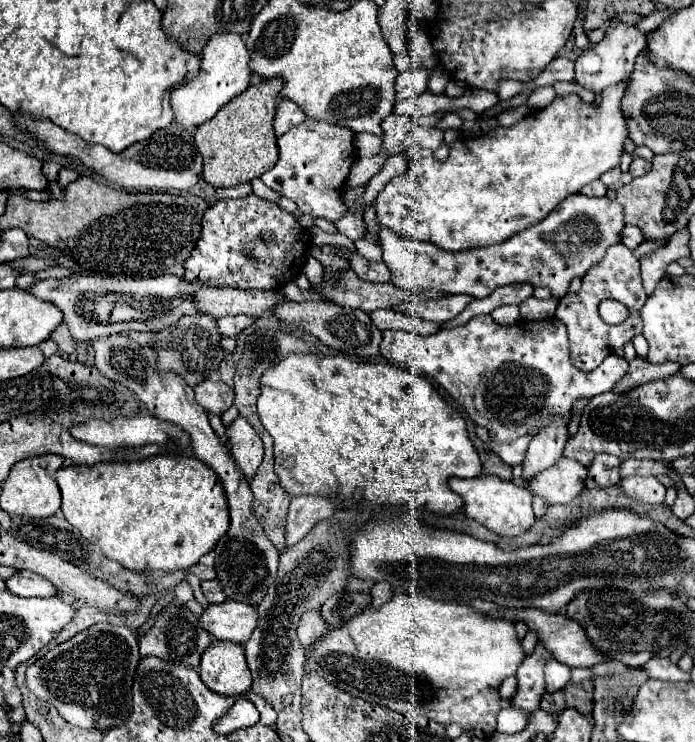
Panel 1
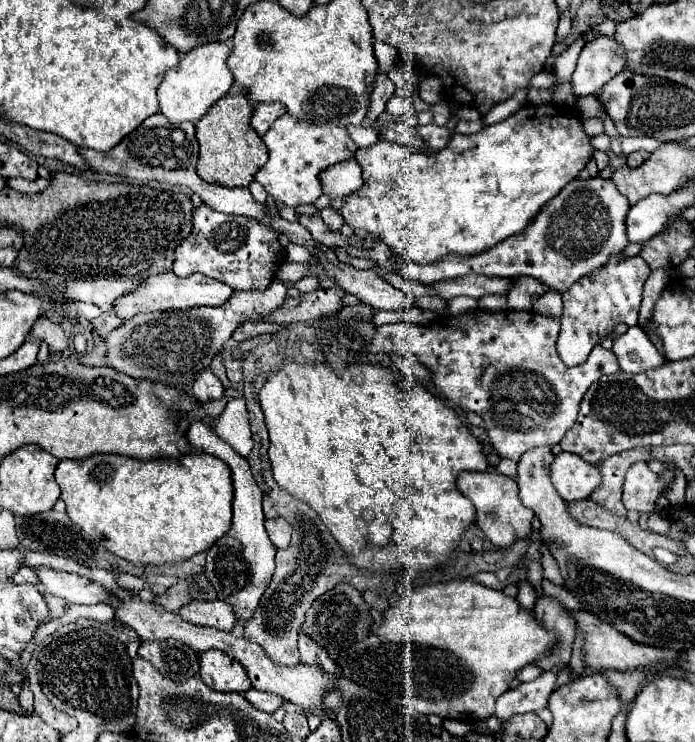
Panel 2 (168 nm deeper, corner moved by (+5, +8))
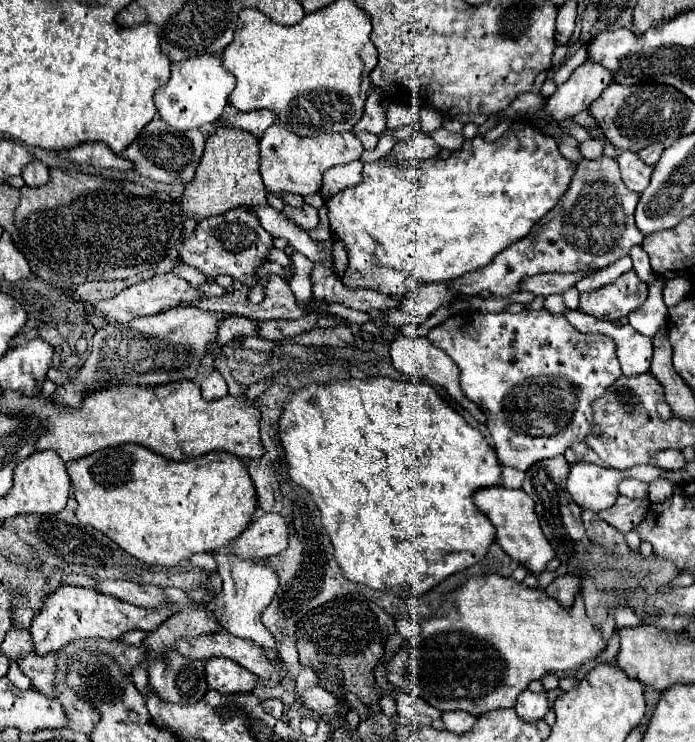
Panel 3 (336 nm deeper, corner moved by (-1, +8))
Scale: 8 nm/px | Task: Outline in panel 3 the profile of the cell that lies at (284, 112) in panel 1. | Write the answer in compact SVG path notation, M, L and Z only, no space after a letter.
M254 110L254 112L246 112L246 114L238 112L238 114L234 114L234 116L222 116L216 124L212 124L212 126L208 128L208 136L214 134L216 128L226 128L226 126L230 126L230 128L242 128L242 130L250 132L252 136L262 138L264 132L272 126L274 120L276 120L276 116L274 116L274 112L270 112L270 110Z

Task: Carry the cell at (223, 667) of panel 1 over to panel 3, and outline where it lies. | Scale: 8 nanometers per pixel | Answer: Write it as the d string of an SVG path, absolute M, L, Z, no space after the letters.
M210 658L206 662L206 682L212 690L218 690L220 694L238 694L254 690L258 678L254 678L254 674L234 664L232 660Z

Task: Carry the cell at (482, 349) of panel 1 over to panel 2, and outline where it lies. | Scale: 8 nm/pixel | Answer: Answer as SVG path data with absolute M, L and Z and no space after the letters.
M474 310L458 318L446 316L444 322L432 322L428 326L408 324L408 322L378 326L374 340L366 350L370 353L416 356L430 370L430 378L434 386L448 400L452 400L464 410L472 410L478 416L482 416L484 428L490 436L494 450L502 458L510 458L518 462L520 456L528 452L528 448L558 444L576 422L580 400L584 392L590 388L590 384L604 374L614 374L620 370L616 354L612 350L606 350L604 346L596 346L584 364L576 368L568 368L556 352L558 330L560 330L558 320L536 312Z

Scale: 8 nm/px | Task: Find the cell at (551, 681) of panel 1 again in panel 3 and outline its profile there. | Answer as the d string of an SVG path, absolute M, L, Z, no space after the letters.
M530 690L520 692L514 710L516 710L518 718L524 720L524 722L542 720L548 714L548 710L550 710L548 704L546 704L546 692L542 692L542 694L534 694Z

